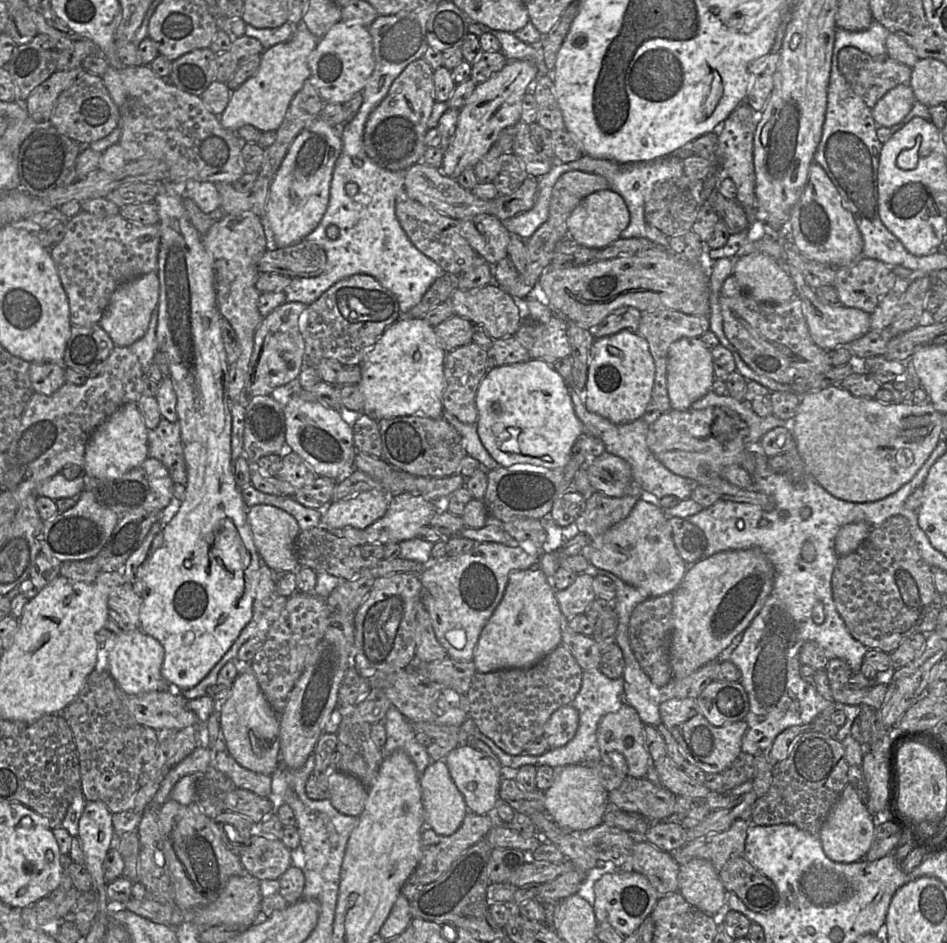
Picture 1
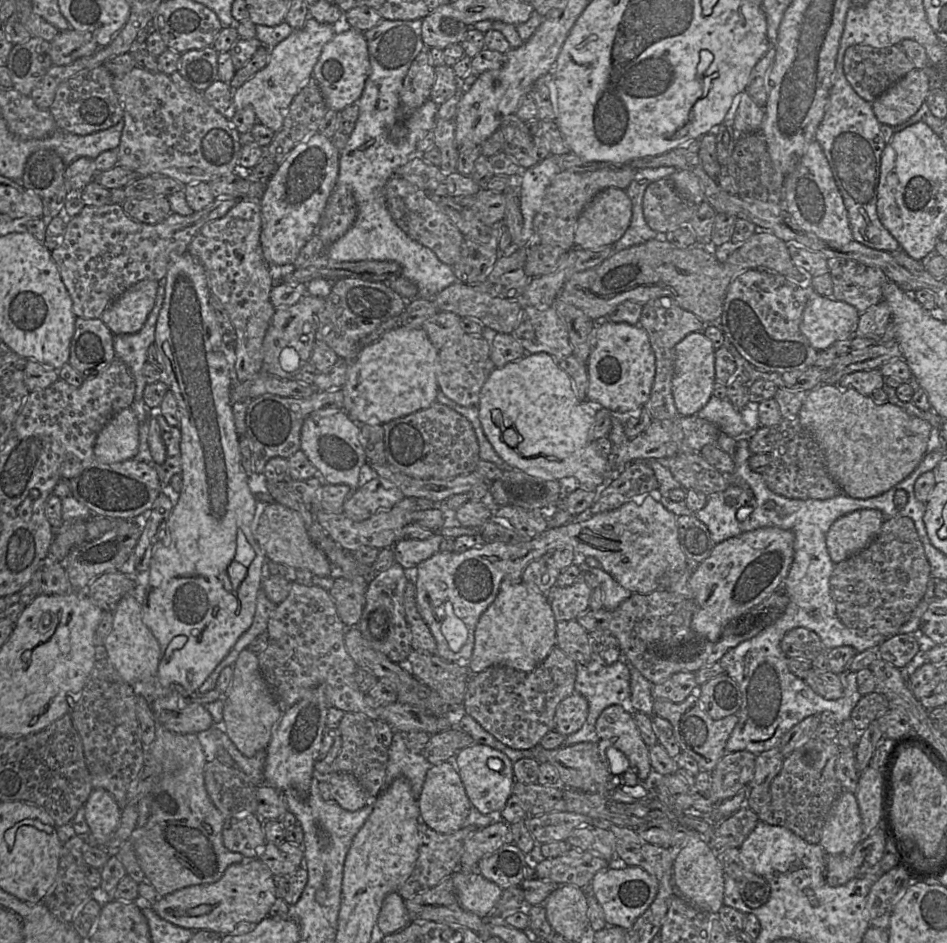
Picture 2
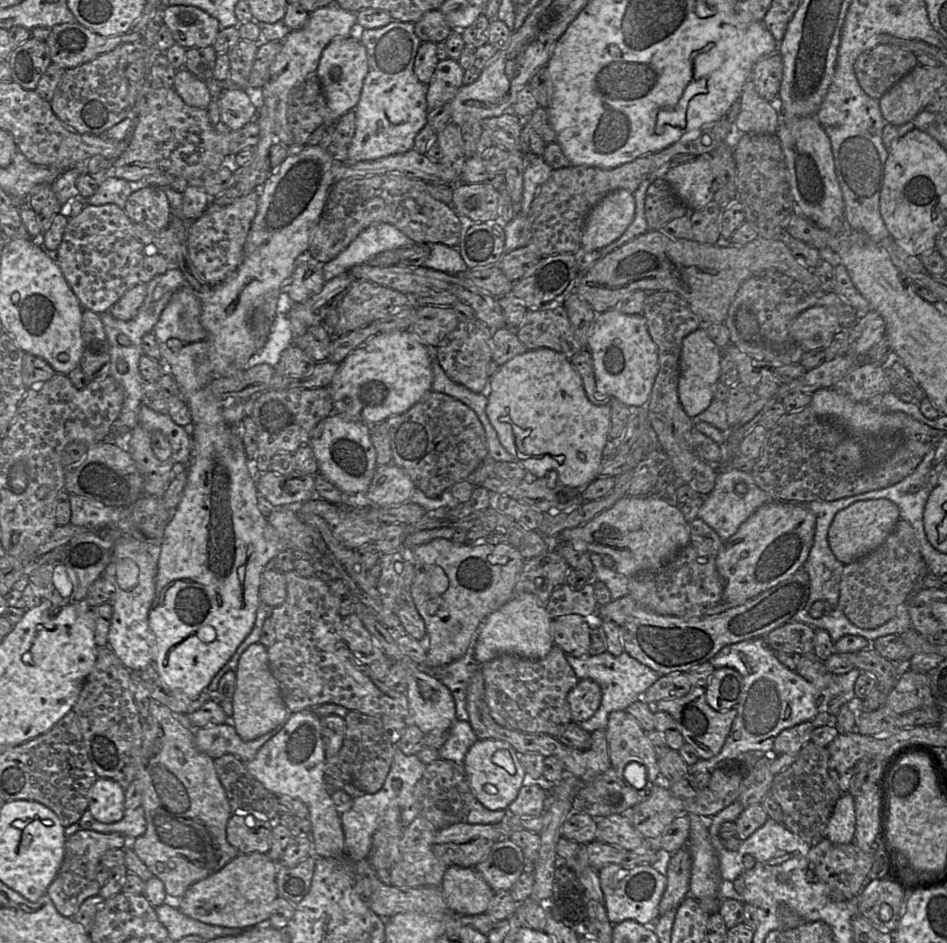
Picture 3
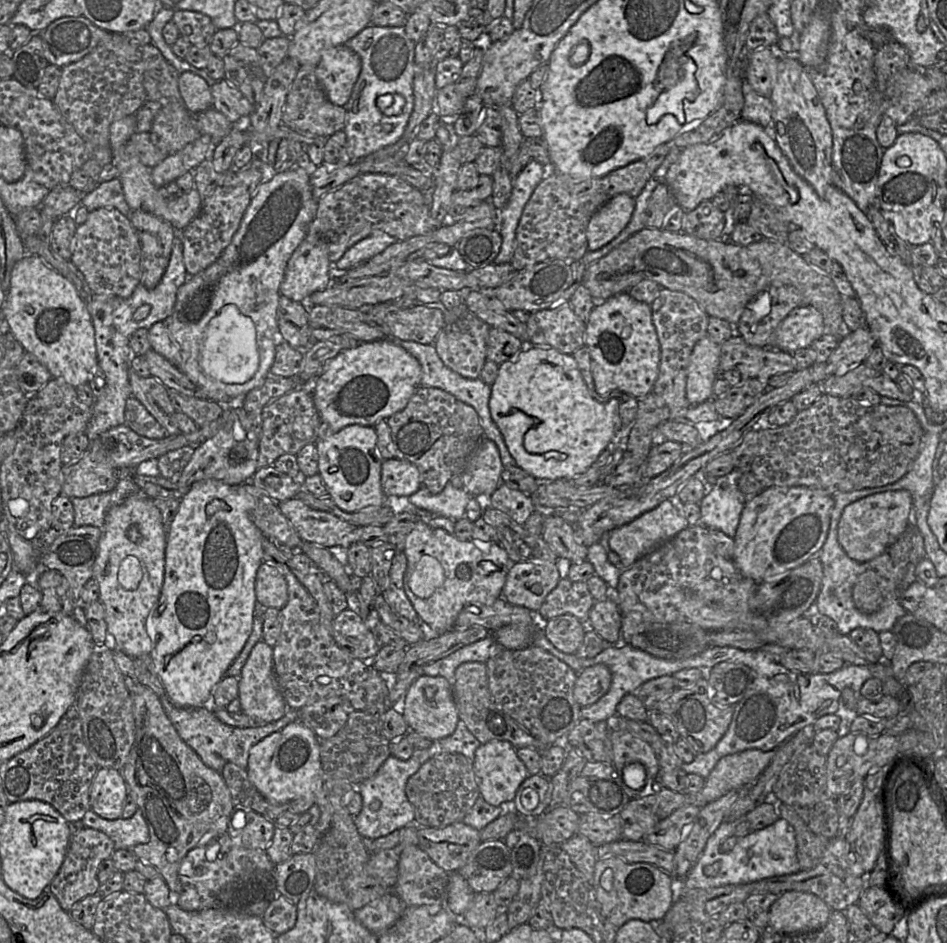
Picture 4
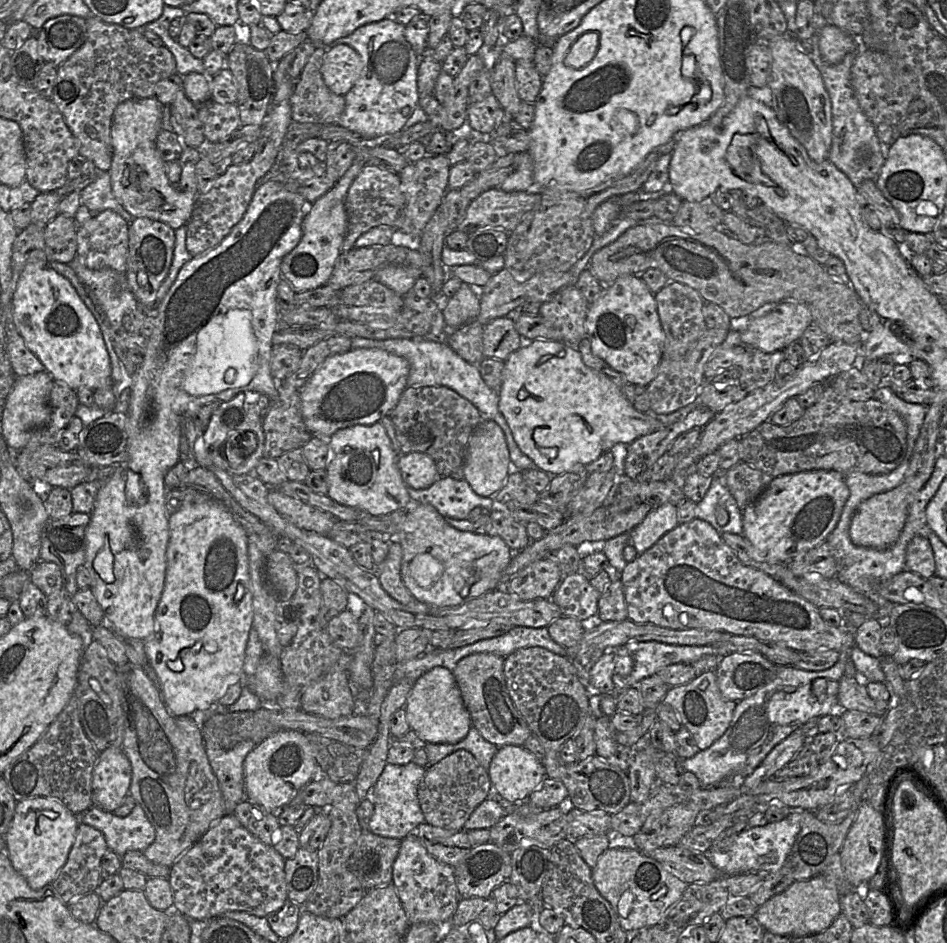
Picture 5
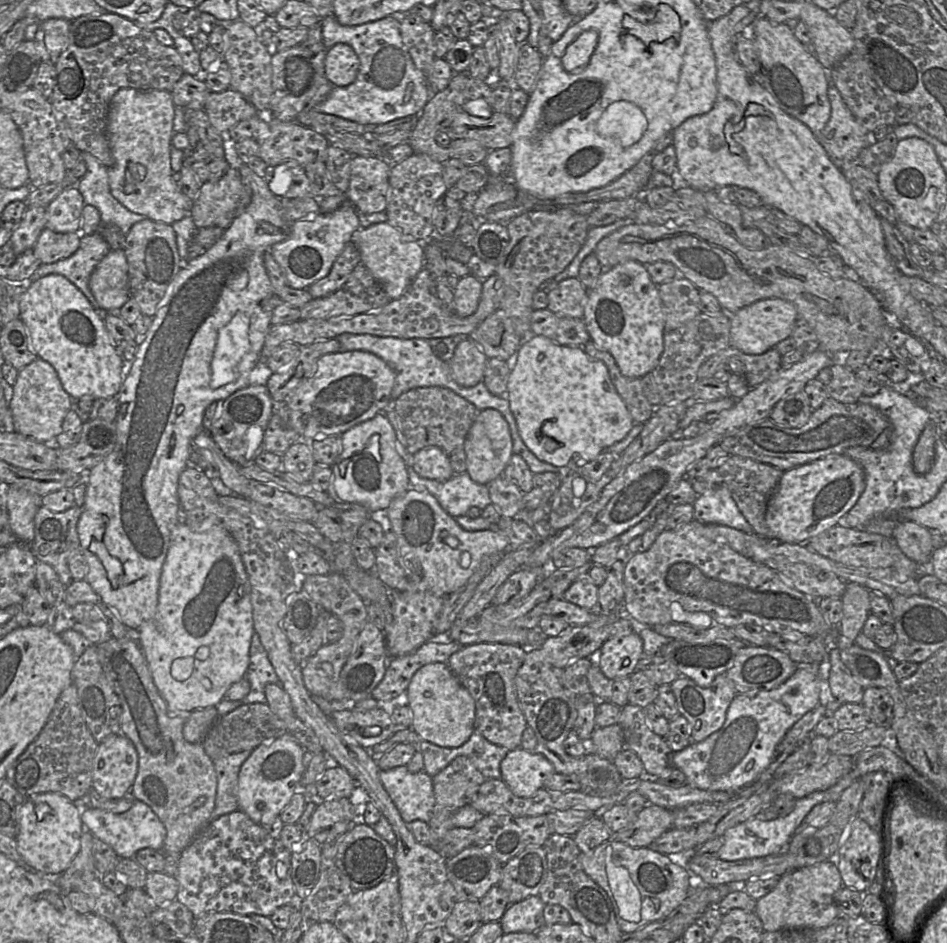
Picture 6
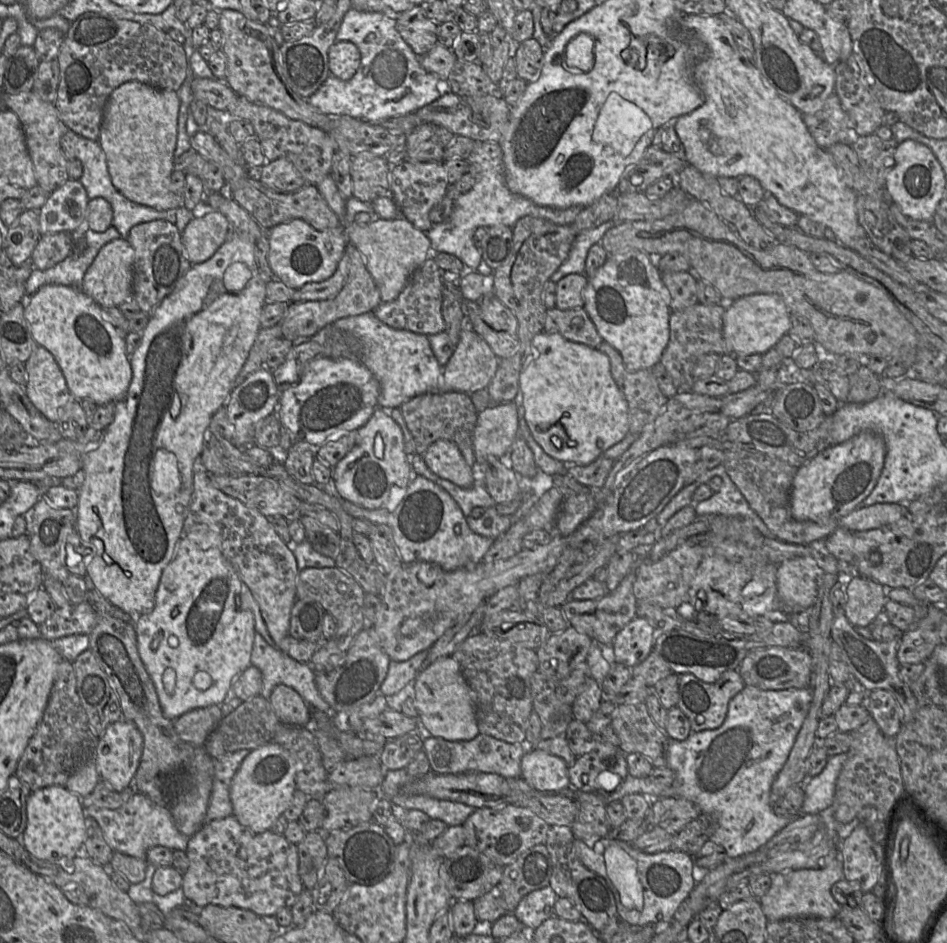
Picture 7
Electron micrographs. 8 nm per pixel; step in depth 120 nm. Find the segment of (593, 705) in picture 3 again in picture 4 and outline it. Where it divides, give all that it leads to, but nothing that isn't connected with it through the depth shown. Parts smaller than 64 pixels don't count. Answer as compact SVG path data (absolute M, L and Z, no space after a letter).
M596 664L578 674L574 687L574 698L579 706L596 703L610 689L612 674L605 664Z

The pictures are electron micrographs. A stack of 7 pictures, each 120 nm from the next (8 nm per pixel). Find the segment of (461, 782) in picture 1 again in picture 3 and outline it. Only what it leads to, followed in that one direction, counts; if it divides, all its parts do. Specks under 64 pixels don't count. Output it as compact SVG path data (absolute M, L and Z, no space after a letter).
M478 740L467 752L463 765L476 800L491 811L508 809L528 781L519 753L501 740Z

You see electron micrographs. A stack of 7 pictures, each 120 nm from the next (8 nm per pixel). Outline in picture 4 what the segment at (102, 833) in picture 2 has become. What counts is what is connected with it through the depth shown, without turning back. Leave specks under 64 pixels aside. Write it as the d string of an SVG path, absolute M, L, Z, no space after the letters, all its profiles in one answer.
M98 768L90 786L90 809L104 819L119 819L128 793L129 789L121 771Z

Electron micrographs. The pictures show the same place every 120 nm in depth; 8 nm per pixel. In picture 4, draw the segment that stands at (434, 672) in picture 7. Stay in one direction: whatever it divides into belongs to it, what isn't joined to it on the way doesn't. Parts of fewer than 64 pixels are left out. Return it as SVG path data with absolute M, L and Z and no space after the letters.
M419 676L400 703L409 731L415 731L432 741L452 735L460 720L453 695L453 687L441 676Z

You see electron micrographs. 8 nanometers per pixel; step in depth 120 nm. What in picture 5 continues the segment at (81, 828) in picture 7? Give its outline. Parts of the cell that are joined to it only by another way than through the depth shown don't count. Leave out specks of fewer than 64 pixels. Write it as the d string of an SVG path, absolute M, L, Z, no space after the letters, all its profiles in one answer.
M33 797L17 802L12 822L5 834L5 852L31 889L39 890L54 881L67 861L78 826L75 814L57 799Z

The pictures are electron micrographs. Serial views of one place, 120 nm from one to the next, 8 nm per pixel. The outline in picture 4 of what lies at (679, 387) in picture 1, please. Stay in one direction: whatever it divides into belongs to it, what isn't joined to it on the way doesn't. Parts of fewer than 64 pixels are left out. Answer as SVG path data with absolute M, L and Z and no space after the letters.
M709 336L699 340L689 359L686 398L691 405L713 398L713 385L719 376L720 345Z

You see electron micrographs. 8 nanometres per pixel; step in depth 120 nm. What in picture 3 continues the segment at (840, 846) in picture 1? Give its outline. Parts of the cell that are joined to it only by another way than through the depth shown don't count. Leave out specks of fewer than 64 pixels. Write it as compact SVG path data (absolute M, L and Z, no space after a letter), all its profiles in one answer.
M842 793L829 819L826 838L834 844L849 844L854 840L855 830L855 797Z

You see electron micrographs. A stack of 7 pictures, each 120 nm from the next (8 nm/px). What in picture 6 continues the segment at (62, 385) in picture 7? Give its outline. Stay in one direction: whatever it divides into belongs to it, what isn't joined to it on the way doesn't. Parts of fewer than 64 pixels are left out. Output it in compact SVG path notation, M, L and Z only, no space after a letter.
M37 357L33 362L18 370L12 386L9 410L14 431L39 443L53 443L61 432L64 417L71 408L72 399L63 389L55 369Z

